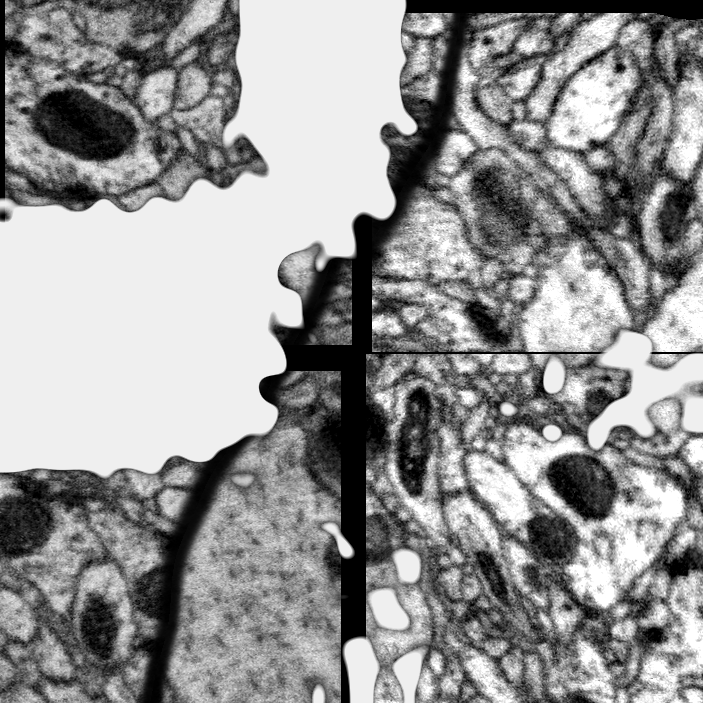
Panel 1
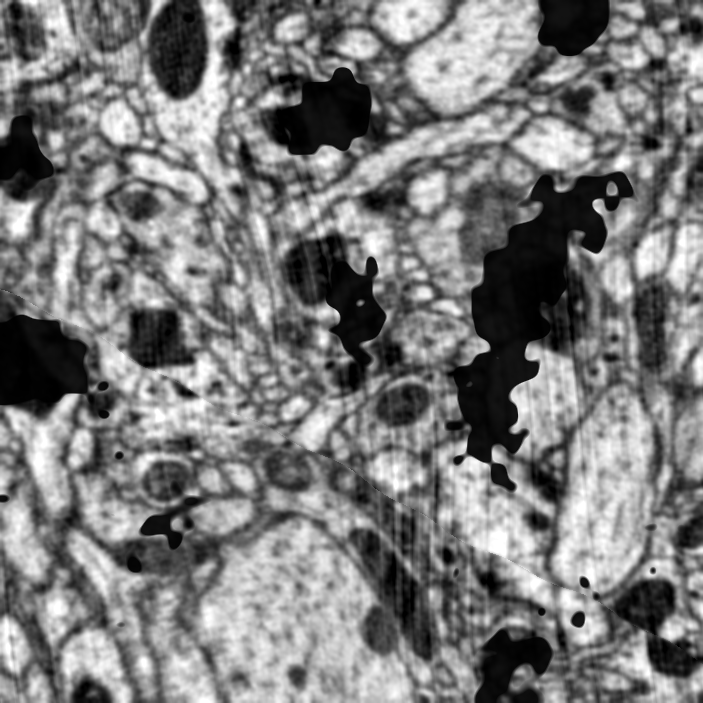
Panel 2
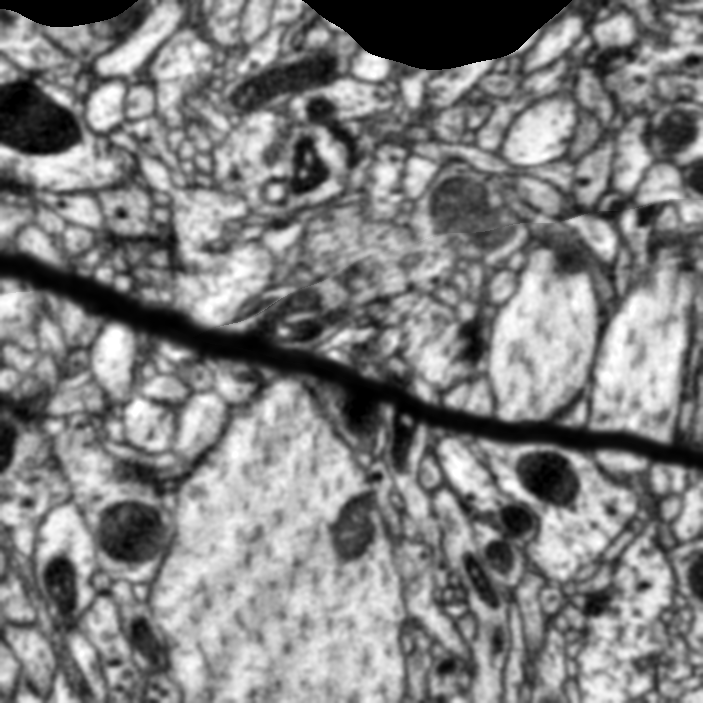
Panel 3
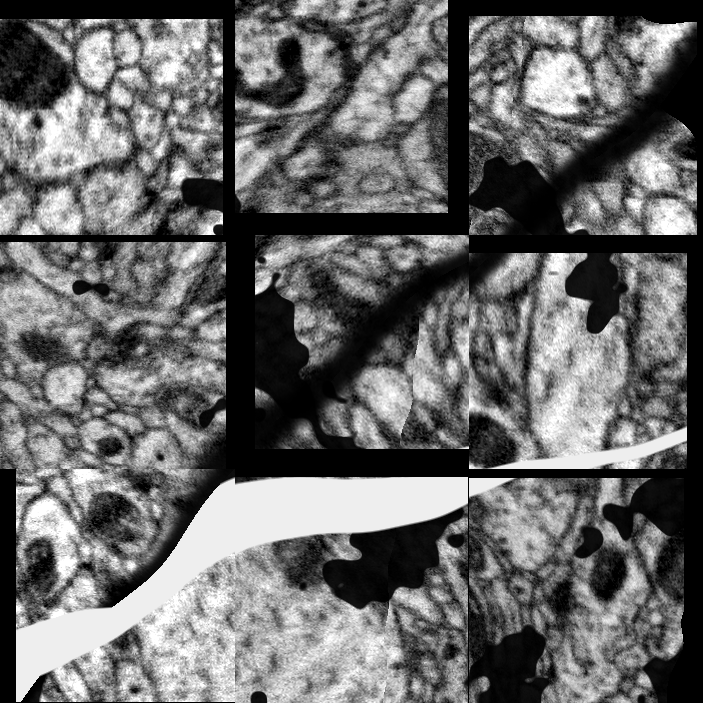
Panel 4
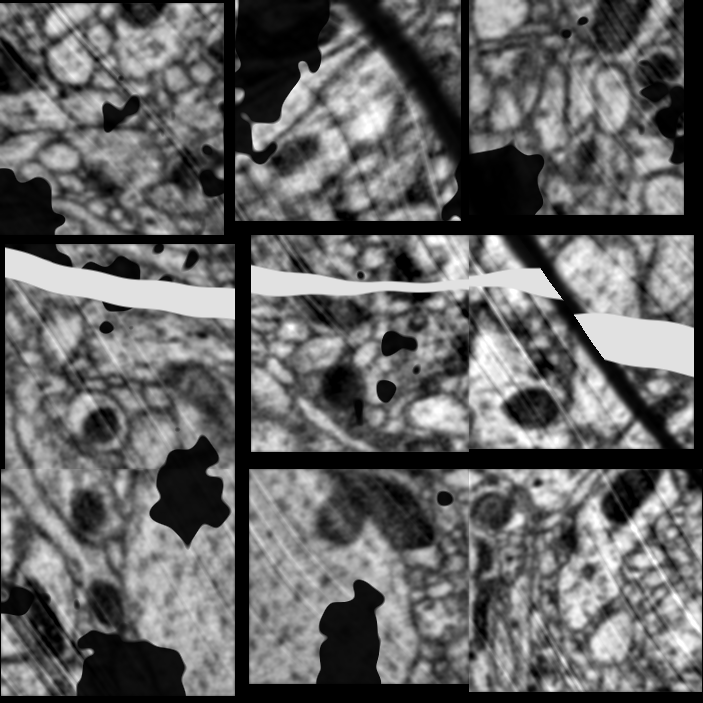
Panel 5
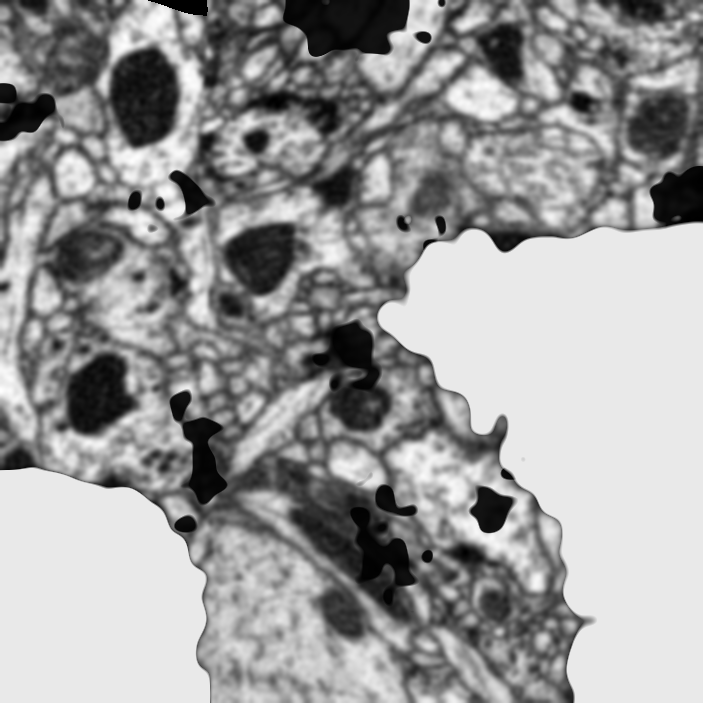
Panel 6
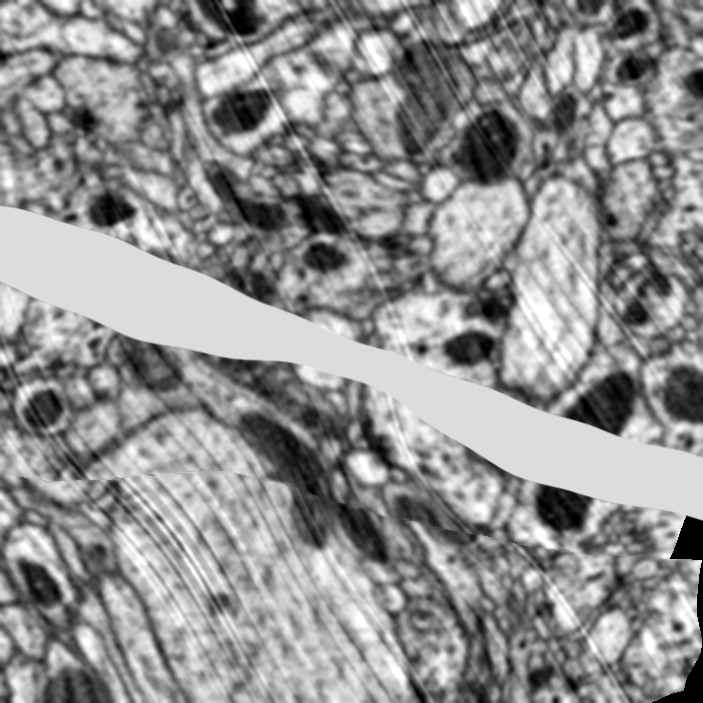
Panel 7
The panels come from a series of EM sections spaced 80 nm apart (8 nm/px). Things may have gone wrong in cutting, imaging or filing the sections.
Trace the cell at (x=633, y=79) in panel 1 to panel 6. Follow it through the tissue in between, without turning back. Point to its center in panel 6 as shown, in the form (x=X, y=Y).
(x=480, y=95)

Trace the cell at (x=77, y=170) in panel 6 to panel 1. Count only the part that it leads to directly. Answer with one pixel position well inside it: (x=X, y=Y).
(x=156, y=92)

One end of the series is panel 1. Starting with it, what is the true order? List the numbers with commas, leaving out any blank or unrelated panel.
1, 3, 4, 5, 7, 2, 6

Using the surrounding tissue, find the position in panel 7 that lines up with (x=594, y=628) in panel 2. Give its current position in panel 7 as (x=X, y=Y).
(x=476, y=507)

